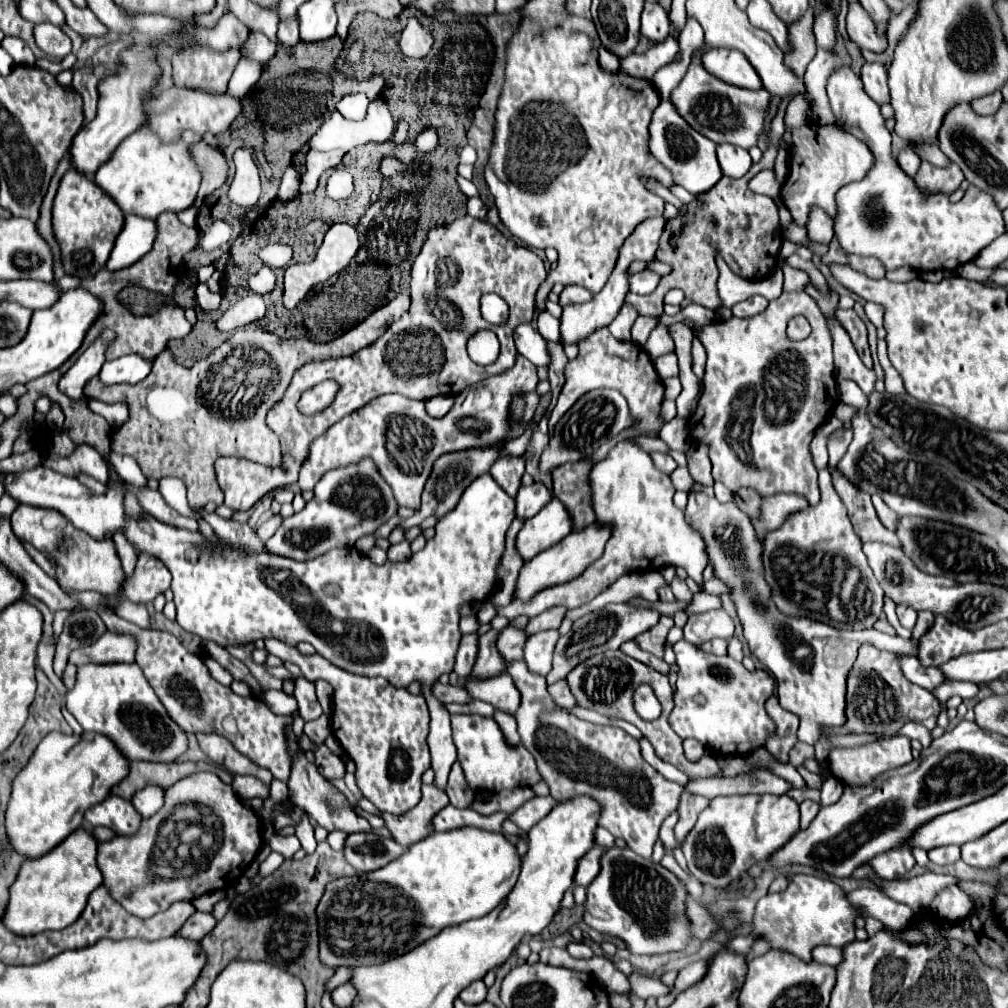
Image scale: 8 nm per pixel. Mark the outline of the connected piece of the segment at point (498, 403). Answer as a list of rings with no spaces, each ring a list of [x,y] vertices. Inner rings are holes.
[[[517,356],[511,370],[491,376],[469,390],[463,390],[455,398],[453,410],[441,420],[431,418],[425,412],[423,402],[409,400],[401,394],[383,394],[331,426],[311,444],[309,460],[303,464],[299,474],[299,486],[301,490],[313,490],[327,470],[355,464],[361,458],[371,456],[383,478],[387,478],[391,484],[399,506],[419,508],[419,498],[427,476],[431,474],[431,468],[441,454],[481,446],[503,446],[505,442],[523,434],[527,424],[511,418],[511,400],[519,394],[537,392],[537,384],[537,368],[527,358]]]

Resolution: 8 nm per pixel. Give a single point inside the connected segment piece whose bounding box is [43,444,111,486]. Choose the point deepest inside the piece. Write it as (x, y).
(86, 459)

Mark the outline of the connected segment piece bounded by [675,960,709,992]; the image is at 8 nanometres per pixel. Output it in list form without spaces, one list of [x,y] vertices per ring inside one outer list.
[[[695,960],[695,962],[691,962],[687,968],[683,968],[683,970],[677,974],[677,978],[675,978],[675,988],[677,988],[677,992],[687,990],[687,988],[693,986],[695,982],[699,982],[699,980],[705,976],[707,966],[709,966],[709,960]]]

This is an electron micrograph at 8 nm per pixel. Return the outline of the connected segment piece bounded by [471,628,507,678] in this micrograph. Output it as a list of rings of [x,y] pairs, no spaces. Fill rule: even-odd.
[[[493,628],[479,636],[479,656],[477,656],[471,676],[489,678],[489,676],[497,676],[505,672],[507,662],[503,660],[503,656],[499,656],[495,638],[499,638],[499,630],[493,630]]]

